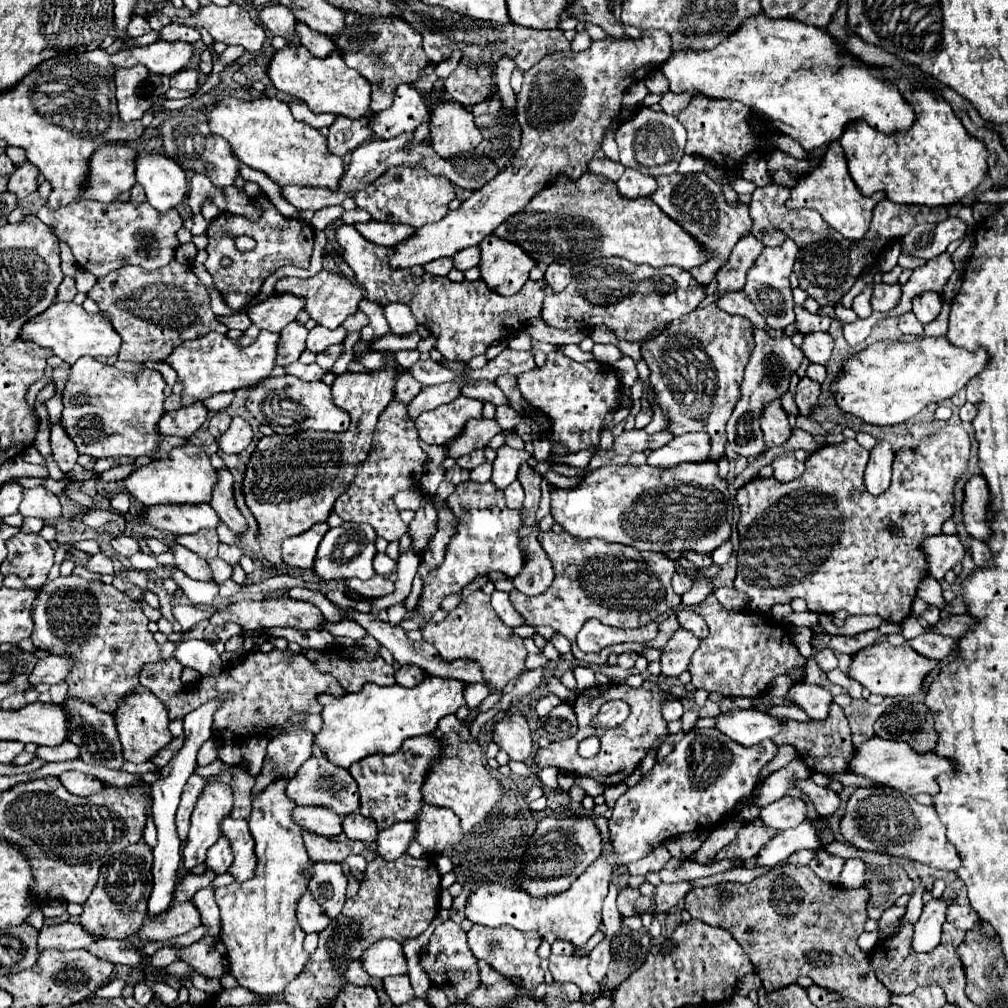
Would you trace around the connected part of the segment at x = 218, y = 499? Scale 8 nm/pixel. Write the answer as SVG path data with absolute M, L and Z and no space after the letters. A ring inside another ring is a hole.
M220 470L220 484L216 484L216 492L212 494L212 508L216 508L220 520L236 534L246 532L246 518L236 506L234 500L234 480L228 470Z

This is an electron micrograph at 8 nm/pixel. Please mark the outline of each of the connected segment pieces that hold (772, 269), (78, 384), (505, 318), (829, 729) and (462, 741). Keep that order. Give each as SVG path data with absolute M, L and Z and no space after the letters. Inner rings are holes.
M784 240L784 244L776 248L764 248L762 254L756 258L754 266L748 270L748 282L744 286L744 292L772 328L784 328L794 322L794 302L788 278L792 274L792 264L796 260L796 254L798 254L796 242Z
M84 356L72 366L70 380L64 388L64 428L76 442L78 452L92 458L152 456L162 438L158 422L166 412L164 388L166 382L156 370L124 372Z
M340 226L336 230L336 240L344 250L346 264L354 270L358 284L366 290L366 298L382 306L390 302L400 302L410 308L416 322L426 326L436 338L436 348L446 360L470 362L470 358L484 354L490 344L508 340L526 328L526 322L542 316L542 302L548 294L554 294L552 286L546 280L528 280L518 294L512 298L498 296L492 292L484 280L462 280L450 282L448 278L432 274L404 274L404 268L392 268L390 258L394 248L378 246L368 242L356 232L354 226Z
M832 704L828 720L810 720L808 724L788 720L788 732L784 732L784 736L776 736L774 742L778 746L792 744L810 770L816 770L816 772L822 772L828 776L846 774L848 764L854 756L854 744L852 744L852 732L848 726L848 718L844 716L844 710L838 704Z
M446 716L444 720L440 720L434 736L442 742L444 758L434 764L422 786L424 802L430 806L454 810L454 814L462 822L462 830L468 834L476 824L484 822L492 808L504 798L504 786L486 770L486 766L482 764L480 742L456 716Z

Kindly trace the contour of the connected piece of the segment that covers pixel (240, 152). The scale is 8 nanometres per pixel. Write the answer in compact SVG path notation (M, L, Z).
M226 96L222 102L208 106L208 124L214 134L220 134L230 146L232 152L248 166L264 172L268 178L272 178L278 186L310 186L310 188L328 188L338 190L340 180L344 178L344 162L340 156L332 154L328 150L326 136L320 134L320 130L294 120L290 108L286 102L278 98L252 98L252 100L240 100L234 96Z

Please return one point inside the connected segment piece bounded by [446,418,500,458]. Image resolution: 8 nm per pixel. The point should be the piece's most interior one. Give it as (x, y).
(478, 434)

